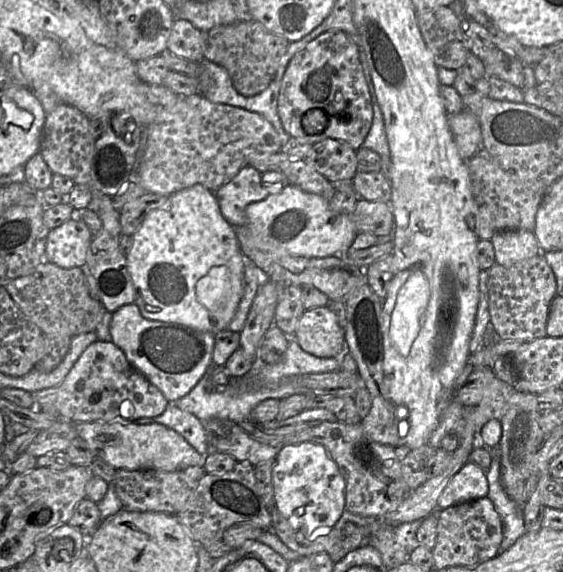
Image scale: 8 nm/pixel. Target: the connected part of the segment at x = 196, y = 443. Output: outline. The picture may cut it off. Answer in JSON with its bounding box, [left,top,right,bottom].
[131,403,208,456]

